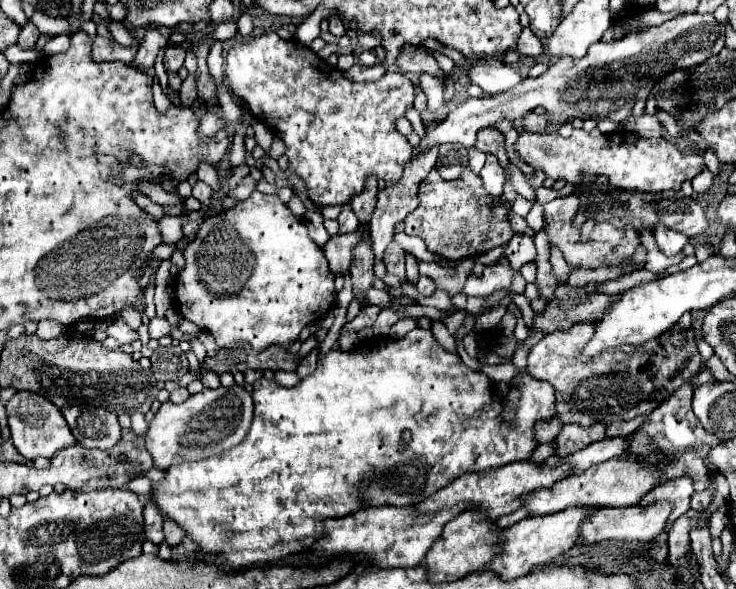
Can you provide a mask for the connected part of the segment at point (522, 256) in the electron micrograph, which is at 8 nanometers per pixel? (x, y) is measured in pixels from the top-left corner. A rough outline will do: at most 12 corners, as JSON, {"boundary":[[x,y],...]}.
{"boundary":[[515,234],[505,247],[511,267],[519,271],[537,251],[532,237]]}

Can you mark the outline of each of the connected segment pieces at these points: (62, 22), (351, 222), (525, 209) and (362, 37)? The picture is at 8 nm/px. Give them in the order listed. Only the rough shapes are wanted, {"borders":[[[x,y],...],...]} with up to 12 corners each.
{"borders":[[[35,11],[30,21],[41,34],[71,33],[67,19]],[[349,205],[337,217],[339,235],[355,231],[359,221]],[[518,195],[512,206],[512,214],[521,217],[532,208],[532,202]],[[360,34],[358,43],[365,50],[380,46],[382,38],[373,34]]]}

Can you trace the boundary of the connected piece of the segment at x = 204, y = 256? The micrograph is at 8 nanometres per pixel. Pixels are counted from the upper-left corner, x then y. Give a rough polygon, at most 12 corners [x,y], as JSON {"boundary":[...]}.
{"boundary":[[253,191],[175,281],[217,347],[289,347],[335,301],[305,223]]}

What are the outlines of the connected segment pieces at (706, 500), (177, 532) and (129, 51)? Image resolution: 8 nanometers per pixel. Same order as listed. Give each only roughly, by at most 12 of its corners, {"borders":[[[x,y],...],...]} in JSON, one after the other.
{"borders":[[[713,489],[693,493],[691,507],[703,511],[711,503]],[[165,519],[165,543],[177,547],[185,537],[183,529]],[[97,37],[93,61],[131,63],[139,45],[121,47]]]}

